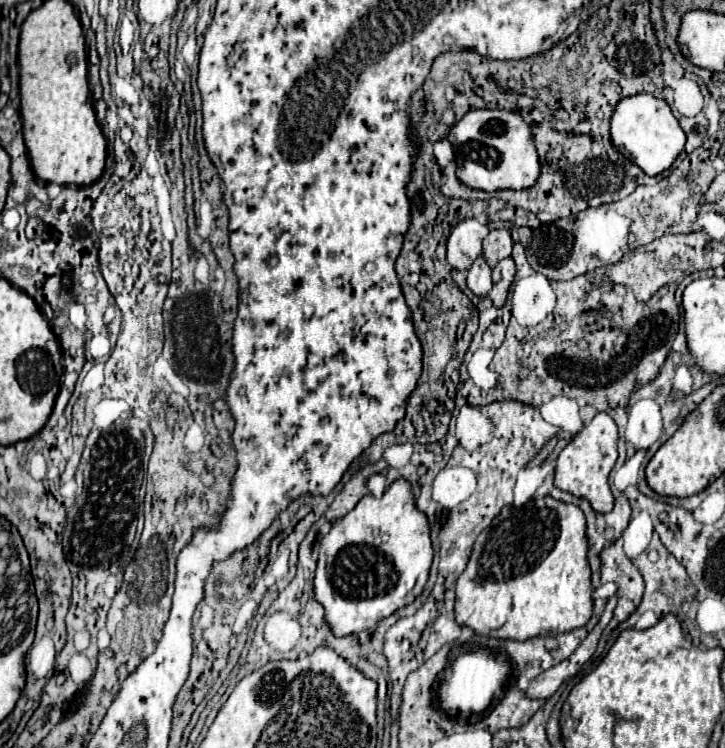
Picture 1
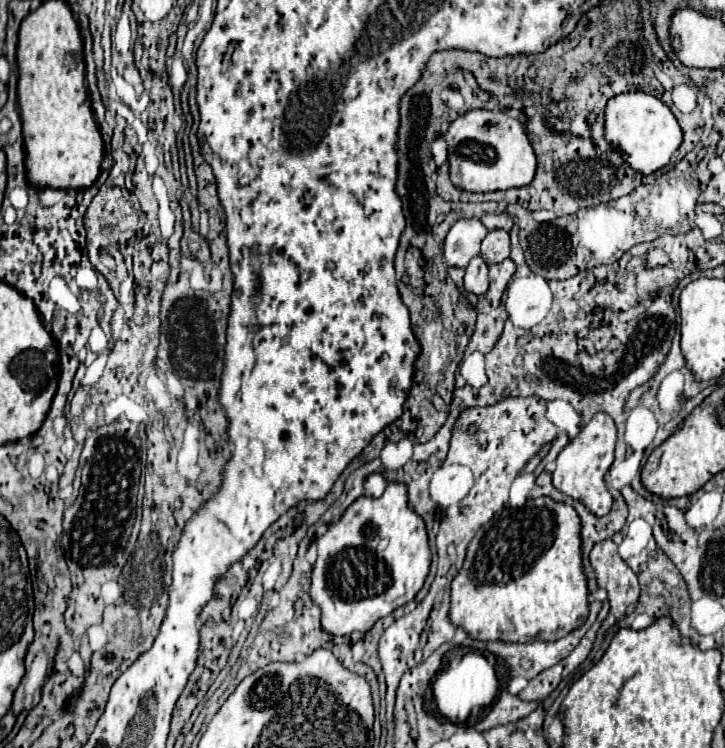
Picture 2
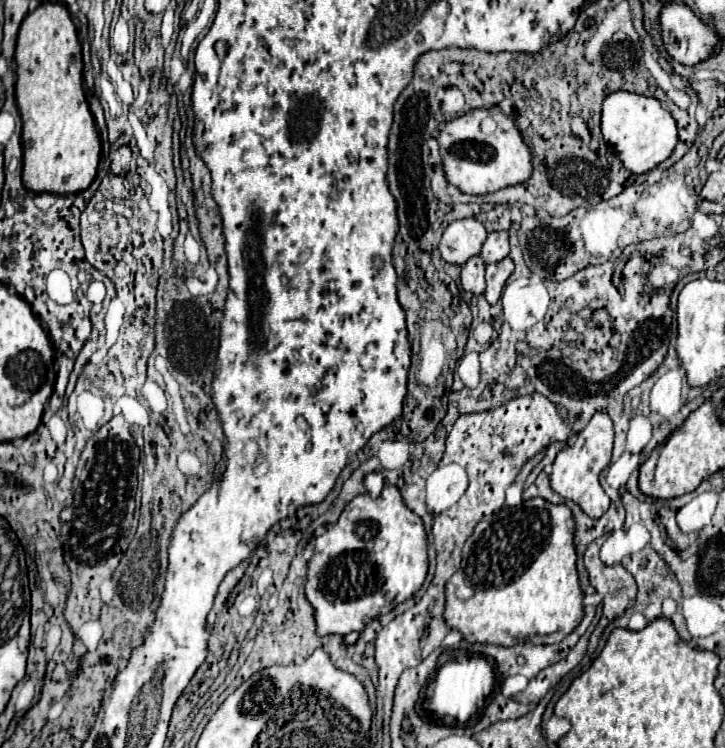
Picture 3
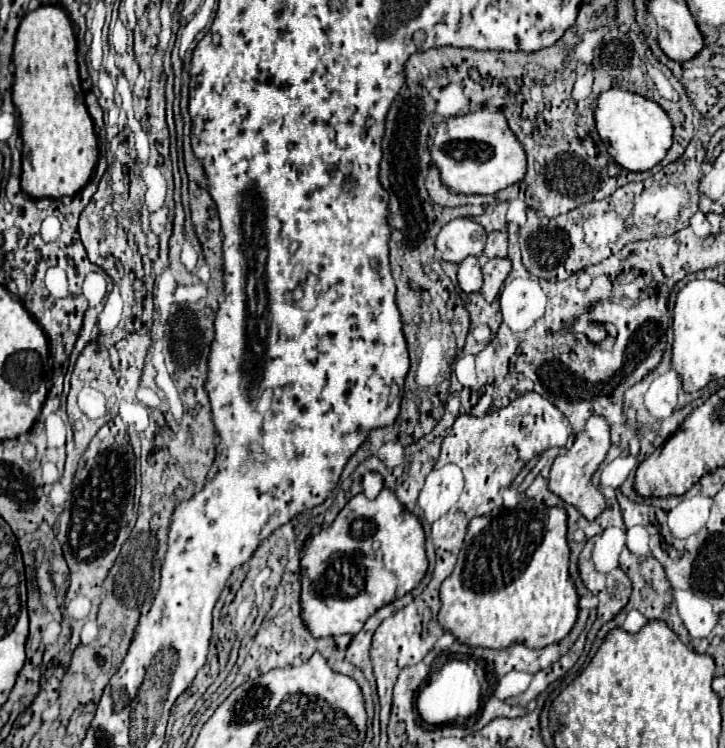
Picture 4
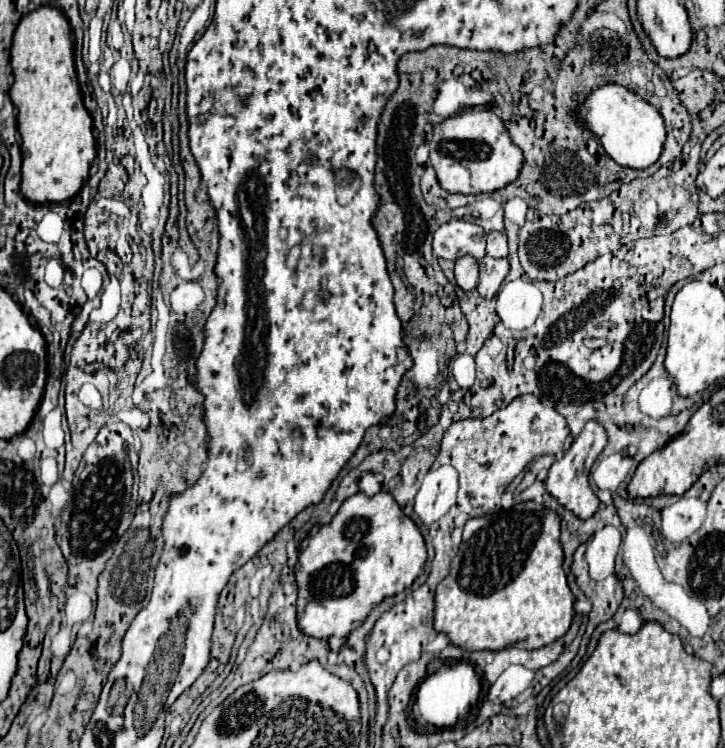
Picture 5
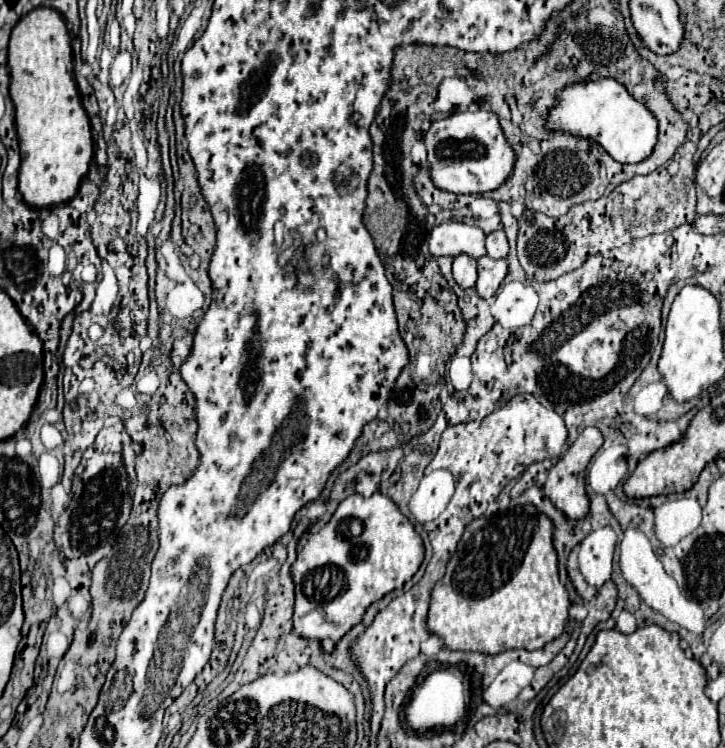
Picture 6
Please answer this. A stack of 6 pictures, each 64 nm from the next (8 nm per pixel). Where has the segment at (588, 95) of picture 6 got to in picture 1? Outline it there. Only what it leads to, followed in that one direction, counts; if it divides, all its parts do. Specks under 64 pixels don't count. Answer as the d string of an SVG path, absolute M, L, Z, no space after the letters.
M652 94L628 96L614 106L610 118L610 138L616 150L622 152L648 176L658 176L660 172L670 168L686 144L686 134L674 118L670 106Z

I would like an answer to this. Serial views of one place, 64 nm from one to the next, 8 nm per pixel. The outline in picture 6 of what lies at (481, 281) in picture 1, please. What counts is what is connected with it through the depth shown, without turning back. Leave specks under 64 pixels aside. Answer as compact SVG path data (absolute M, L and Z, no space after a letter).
M458 254L452 264L452 274L462 288L472 288L476 284L476 258L468 254Z

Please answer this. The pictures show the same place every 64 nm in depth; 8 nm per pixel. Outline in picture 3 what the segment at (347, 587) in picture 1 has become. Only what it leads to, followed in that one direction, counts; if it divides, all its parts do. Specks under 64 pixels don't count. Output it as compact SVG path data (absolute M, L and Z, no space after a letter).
M386 484L382 494L372 500L366 494L356 496L348 502L338 522L330 526L322 536L314 540L314 556L308 560L306 572L306 598L314 608L316 634L346 636L350 632L362 632L368 622L380 614L390 612L396 604L414 596L420 590L428 572L428 550L426 532L420 516L406 508L396 486Z

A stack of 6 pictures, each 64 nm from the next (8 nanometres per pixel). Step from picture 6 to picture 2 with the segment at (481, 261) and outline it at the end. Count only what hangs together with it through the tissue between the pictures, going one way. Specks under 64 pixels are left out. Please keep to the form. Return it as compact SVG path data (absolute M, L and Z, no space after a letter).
M506 258L506 260L502 260L500 264L494 264L494 266L490 266L490 288L488 288L488 292L486 292L486 298L490 300L490 304L494 306L494 308L498 308L498 304L500 304L500 298L502 298L502 294L504 294L504 288L506 288L506 284L508 284L508 280L512 278L512 274L514 274L514 262L510 260L510 258Z

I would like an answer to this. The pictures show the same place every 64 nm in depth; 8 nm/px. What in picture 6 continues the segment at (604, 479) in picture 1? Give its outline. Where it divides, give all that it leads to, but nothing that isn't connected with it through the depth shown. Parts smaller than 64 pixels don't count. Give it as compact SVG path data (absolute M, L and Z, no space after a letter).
M586 428L576 440L574 444L566 450L566 454L552 466L552 470L548 472L548 480L542 486L546 498L550 498L550 502L568 518L568 520L582 520L588 514L590 508L590 500L586 494L586 466L590 462L590 458L596 454L596 450L602 446L602 434L596 428Z

